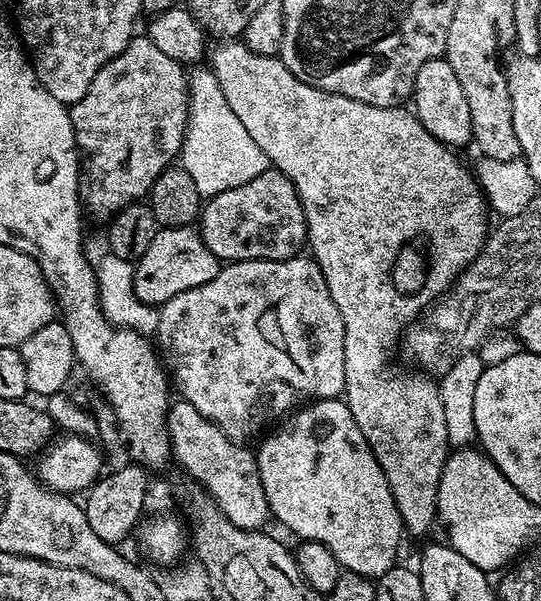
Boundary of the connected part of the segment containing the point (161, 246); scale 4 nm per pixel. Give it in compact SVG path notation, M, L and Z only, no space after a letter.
M190 224L183 227L158 228L150 246L134 264L135 295L141 302L159 307L183 291L211 282L221 268L223 268L222 262L207 250L200 230L196 226Z

